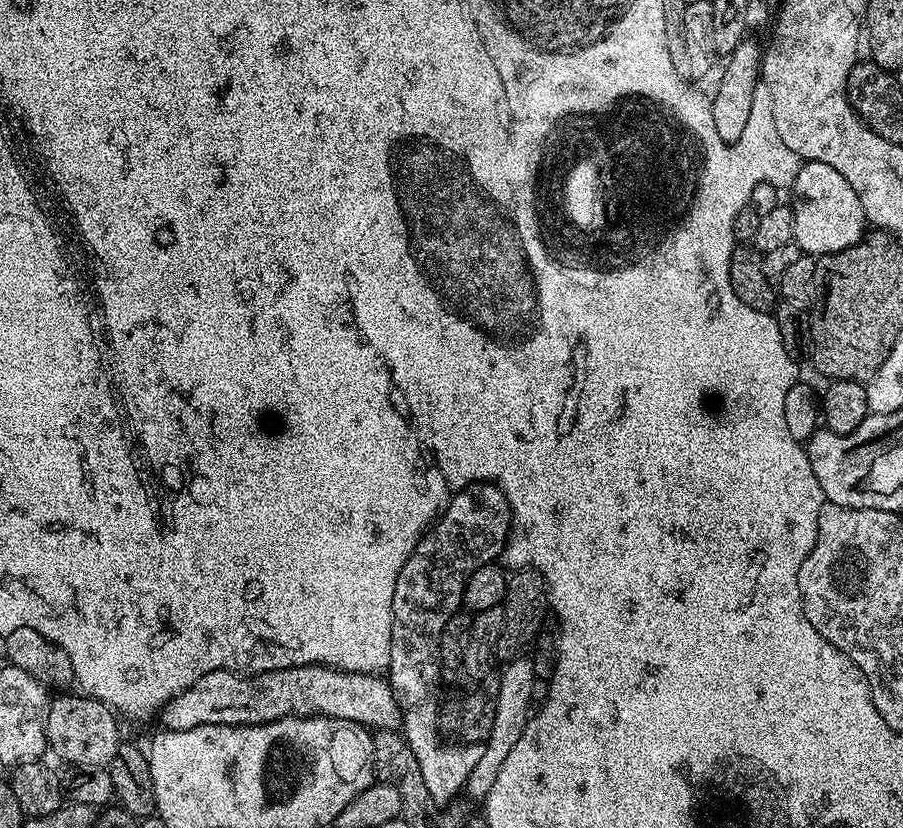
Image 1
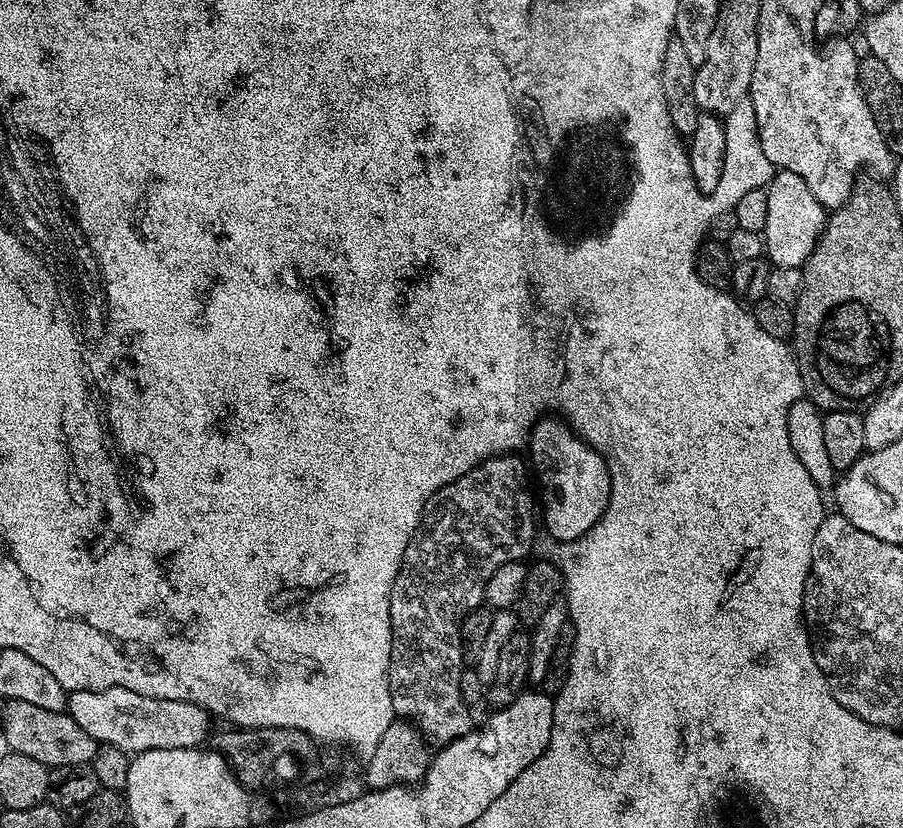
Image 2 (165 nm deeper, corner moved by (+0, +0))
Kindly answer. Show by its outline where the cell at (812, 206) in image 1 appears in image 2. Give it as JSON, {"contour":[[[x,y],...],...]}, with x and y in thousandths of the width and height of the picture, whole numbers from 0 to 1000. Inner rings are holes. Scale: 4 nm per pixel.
{"contour":[[[860,207],[848,225],[850,238],[845,238],[848,249],[848,273],[844,281],[846,303],[849,313],[860,324],[885,324],[894,319],[904,293],[908,291],[908,281],[913,279],[915,254],[897,234],[897,225],[884,215],[884,210]]]}

